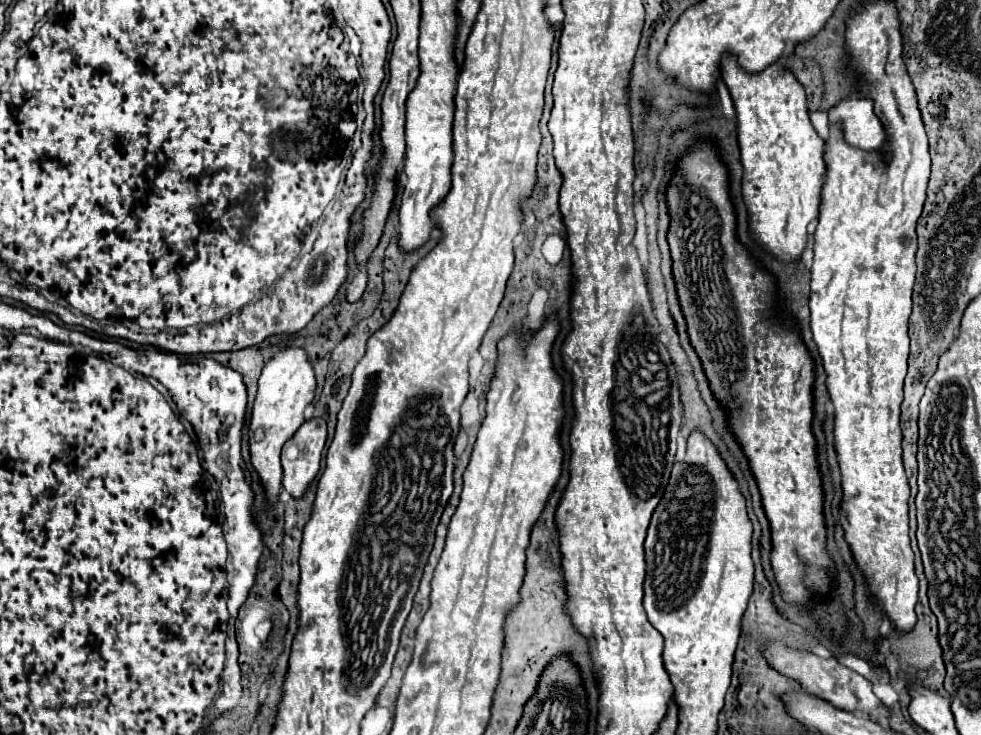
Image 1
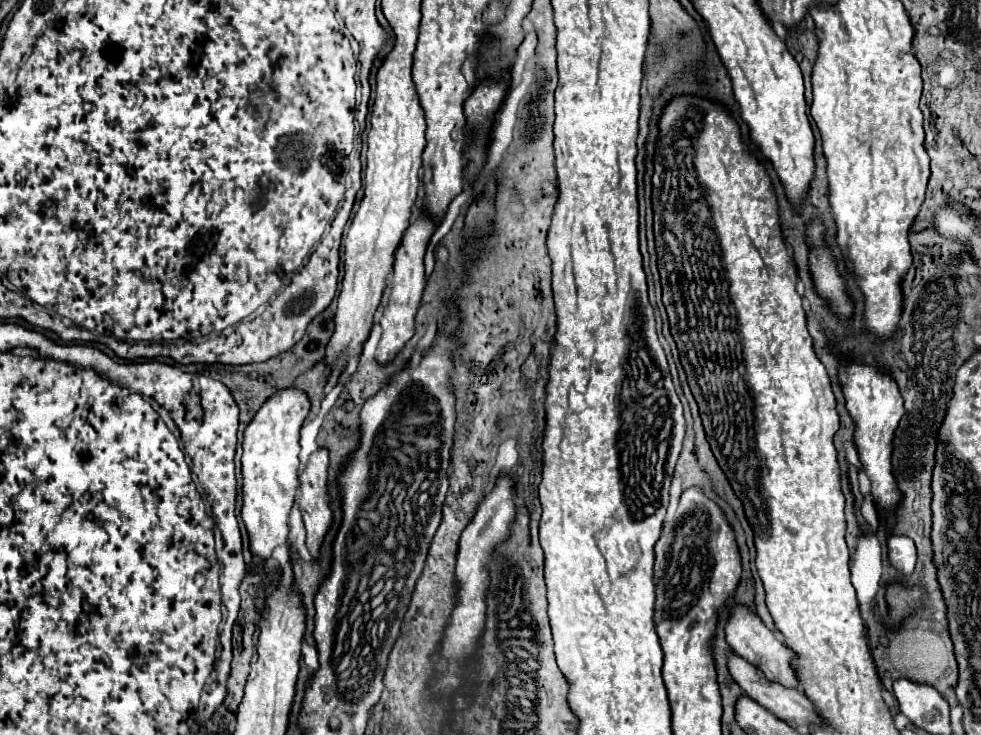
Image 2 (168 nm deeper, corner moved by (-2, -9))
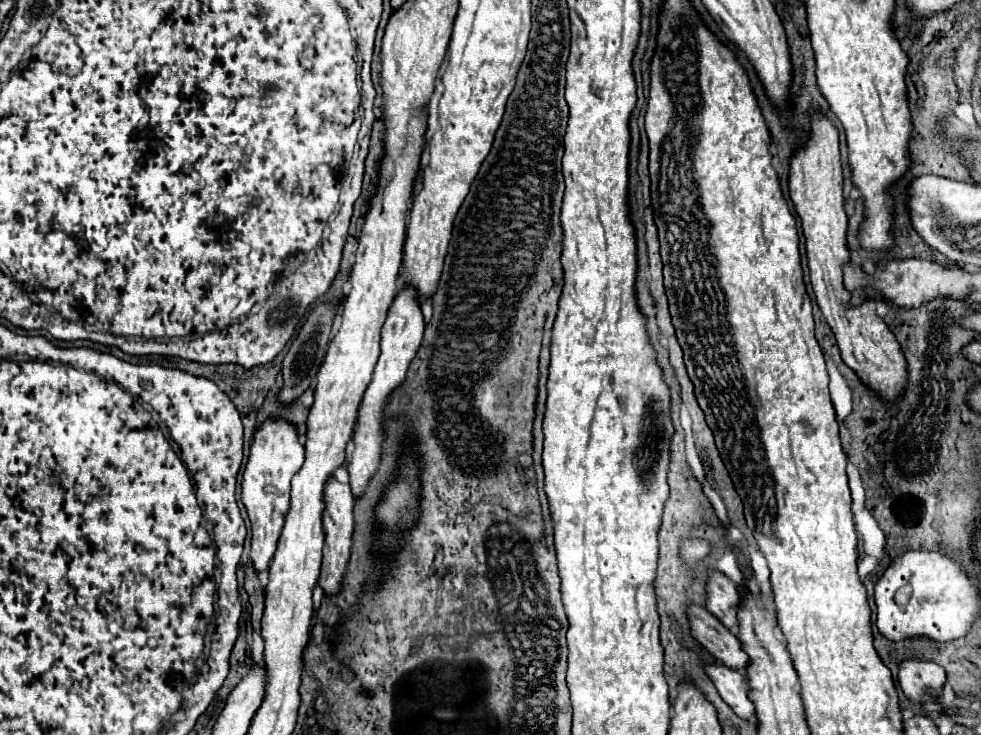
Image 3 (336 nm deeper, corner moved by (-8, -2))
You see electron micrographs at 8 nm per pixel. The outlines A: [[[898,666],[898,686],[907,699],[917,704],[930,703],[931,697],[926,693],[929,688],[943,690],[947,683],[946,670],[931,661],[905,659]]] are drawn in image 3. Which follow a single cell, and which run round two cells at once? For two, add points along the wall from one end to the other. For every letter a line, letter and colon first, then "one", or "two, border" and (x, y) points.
A: one

